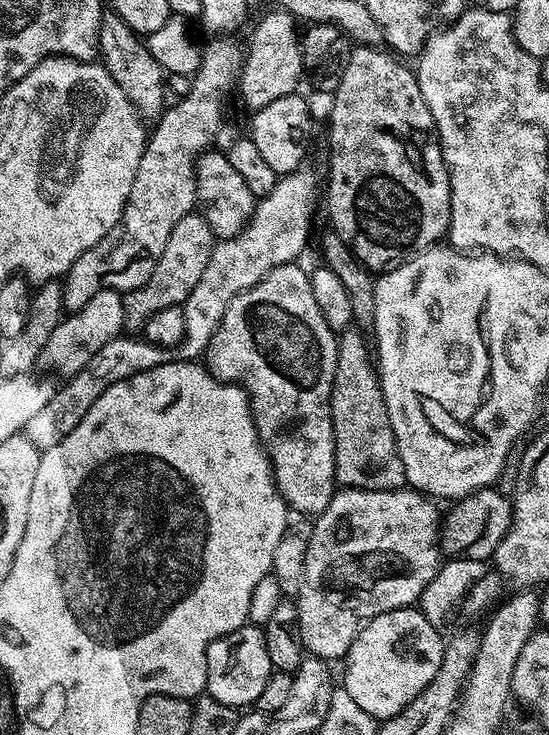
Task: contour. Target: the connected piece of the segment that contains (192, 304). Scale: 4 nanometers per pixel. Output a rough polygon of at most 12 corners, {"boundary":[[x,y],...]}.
{"boundary":[[302,166],[212,248],[174,352],[114,337],[28,419],[58,446],[114,382],[199,361],[232,299],[301,259],[316,176]]}

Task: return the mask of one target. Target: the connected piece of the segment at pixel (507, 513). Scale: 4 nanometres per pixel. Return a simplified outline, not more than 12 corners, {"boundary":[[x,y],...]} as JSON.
{"boundary":[[495,487],[442,516],[445,557],[491,561],[512,525]]}

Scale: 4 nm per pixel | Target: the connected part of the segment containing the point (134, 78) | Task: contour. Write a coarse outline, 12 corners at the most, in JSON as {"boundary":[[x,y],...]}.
{"boundary":[[108,10],[100,50],[141,120],[166,107],[166,73]]}

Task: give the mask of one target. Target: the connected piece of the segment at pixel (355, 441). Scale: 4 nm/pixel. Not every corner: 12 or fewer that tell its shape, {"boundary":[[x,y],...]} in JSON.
{"boundary":[[338,336],[337,485],[405,487],[370,340]]}

